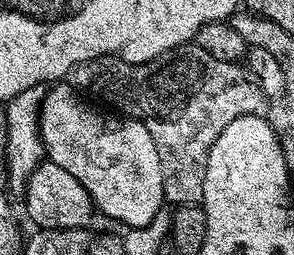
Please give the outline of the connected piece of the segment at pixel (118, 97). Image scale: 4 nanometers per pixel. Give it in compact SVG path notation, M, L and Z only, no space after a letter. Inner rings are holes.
M196 47L182 48L164 59L142 65L127 63L118 57L96 57L75 66L67 81L78 93L90 98L98 97L93 99L114 105L117 108L114 110L120 111L126 118L141 121L147 131L151 131L155 151L159 151L165 200L173 207L201 205L203 179L207 179L207 159L211 155L211 147L215 147L215 139L219 139L219 135L223 135L225 128L235 119L252 113L260 114L261 104L267 101L265 92L259 87L259 79L255 79L253 72L244 64L215 59L207 55L207 51Z

